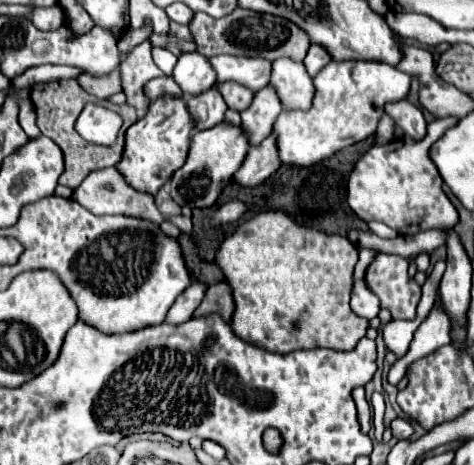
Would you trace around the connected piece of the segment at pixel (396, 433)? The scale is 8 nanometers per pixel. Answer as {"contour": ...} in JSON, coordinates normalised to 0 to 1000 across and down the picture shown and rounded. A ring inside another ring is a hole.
{"contour":[[[831,901],[823,910],[827,923],[827,938],[844,944],[861,944],[869,935],[869,910],[861,901]]]}

